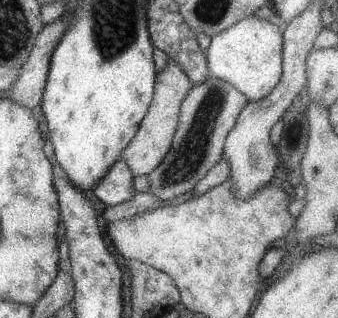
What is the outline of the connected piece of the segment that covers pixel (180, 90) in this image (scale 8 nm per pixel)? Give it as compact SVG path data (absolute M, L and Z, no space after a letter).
M169 59L161 71L155 74L152 100L147 113L139 122L135 135L132 135L130 142L123 148L119 157L127 164L134 176L147 175L161 163L172 142L180 103L191 86L192 83L185 75L185 72L171 59Z

